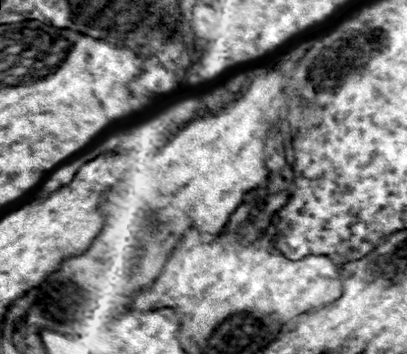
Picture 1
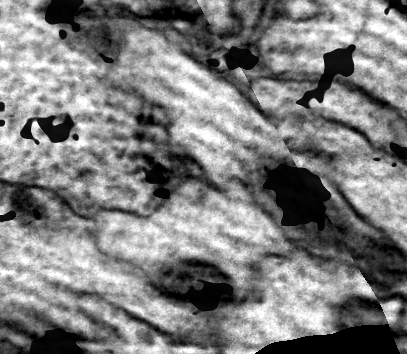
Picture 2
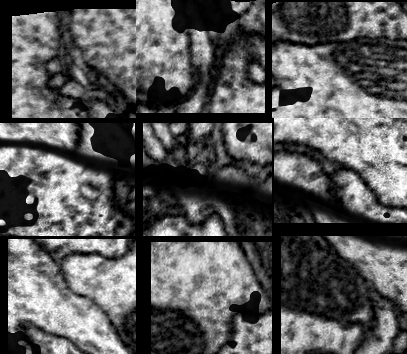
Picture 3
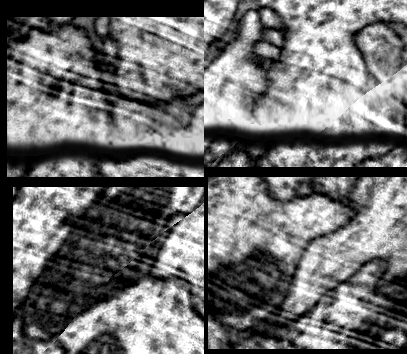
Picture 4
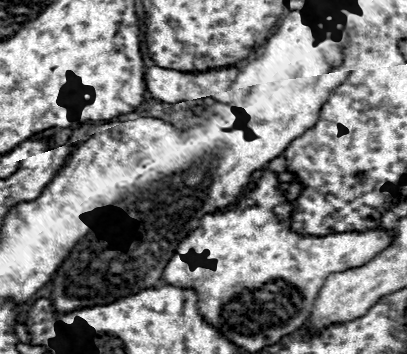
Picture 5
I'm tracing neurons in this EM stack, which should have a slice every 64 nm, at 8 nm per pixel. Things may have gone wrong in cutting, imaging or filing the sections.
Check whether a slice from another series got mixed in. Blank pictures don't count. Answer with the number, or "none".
none

